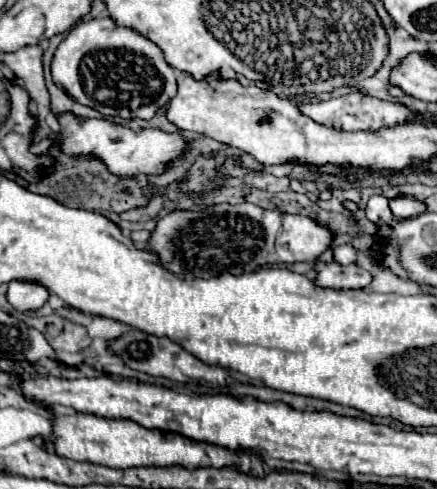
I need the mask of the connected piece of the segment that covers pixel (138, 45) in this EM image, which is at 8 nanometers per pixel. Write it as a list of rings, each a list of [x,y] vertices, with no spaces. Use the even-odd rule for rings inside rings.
[[[96,18],[76,24],[56,48],[50,70],[52,70],[52,80],[58,88],[64,88],[76,102],[90,106],[108,118],[150,120],[154,112],[166,106],[168,100],[176,94],[176,74],[174,68],[164,60],[162,50],[148,38],[140,36],[138,32],[116,26],[112,18]]]

